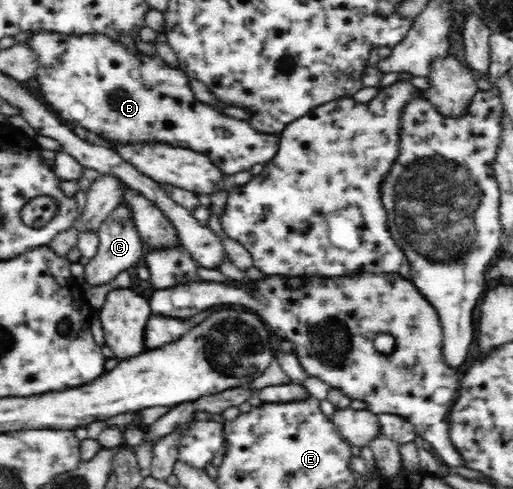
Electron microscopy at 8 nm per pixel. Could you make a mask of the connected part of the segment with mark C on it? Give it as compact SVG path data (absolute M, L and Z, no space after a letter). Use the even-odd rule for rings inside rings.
M121 204L116 210L105 218L105 222L100 224L96 232L98 243L93 255L89 257L89 262L85 264L85 281L89 286L103 286L115 278L120 272L128 268L137 268L138 262L144 253L144 245L136 228L134 227L130 212L125 205Z

